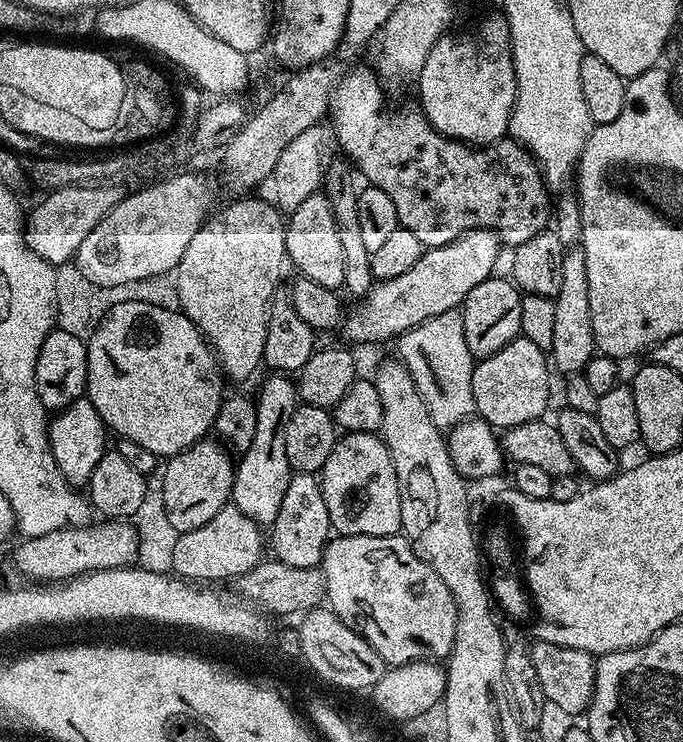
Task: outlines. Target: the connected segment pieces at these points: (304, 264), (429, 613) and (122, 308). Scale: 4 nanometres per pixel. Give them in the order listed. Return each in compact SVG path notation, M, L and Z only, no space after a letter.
M323 194L306 198L306 202L302 202L302 206L298 206L298 210L294 210L287 217L284 230L284 250L291 267L293 264L300 271L299 275L303 279L309 280L310 282L318 282L318 286L326 286L327 288L337 290L344 288L346 266L342 258L342 238L338 238L338 226L334 222L332 208L329 206L328 200Z
M333 535L324 547L322 571L325 580L326 604L330 611L346 626L364 637L366 642L383 658L385 665L409 664L415 660L443 661L452 653L456 629L454 598L434 574L434 570L418 554L403 535L394 536L342 536Z
M148 301L125 302L105 314L86 343L86 398L104 419L105 429L113 428L117 437L138 442L158 458L176 456L213 431L220 402L226 395L226 380L216 353L183 311L163 309Z

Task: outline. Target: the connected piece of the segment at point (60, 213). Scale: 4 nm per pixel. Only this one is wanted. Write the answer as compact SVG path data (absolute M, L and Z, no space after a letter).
M112 182L102 184L71 184L68 188L54 188L26 220L26 239L29 248L41 256L47 264L59 266L75 257L86 234L110 214L110 210L122 198L122 192Z

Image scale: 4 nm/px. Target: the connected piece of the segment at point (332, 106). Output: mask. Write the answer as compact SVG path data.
M356 68L353 72L348 72L337 79L335 88L328 100L328 116L332 120L332 128L336 131L336 140L340 143L341 148L352 158L351 163L356 163L355 171L365 176L367 183L371 187L378 190L386 190L386 194L390 194L390 202L394 202L394 210L400 219L399 227L410 230L410 234L414 234L414 238L418 238L418 242L424 244L425 249L437 248L438 246L446 246L450 242L454 242L464 232L478 230L479 228L488 228L500 237L505 245L515 246L522 242L530 242L530 238L534 238L534 234L545 231L549 227L550 221L554 216L554 200L550 195L550 189L544 183L544 176L540 173L540 166L536 163L531 152L519 144L516 140L505 138L496 140L492 144L483 146L473 146L463 140L454 140L451 136L444 136L435 126L424 117L423 111L419 107L400 108L396 113L387 112L384 109L384 88L381 77L375 71L372 72L368 68Z

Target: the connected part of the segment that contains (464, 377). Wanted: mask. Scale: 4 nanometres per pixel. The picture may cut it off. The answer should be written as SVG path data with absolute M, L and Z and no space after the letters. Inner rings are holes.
M459 311L438 314L409 332L399 337L399 359L410 370L410 378L414 378L414 386L418 386L418 394L422 394L422 402L426 402L426 410L430 410L430 418L434 418L434 426L442 430L450 430L456 424L469 419L476 412L474 390L472 389L472 370L474 357L470 354L470 346L466 346L466 330L464 318Z

